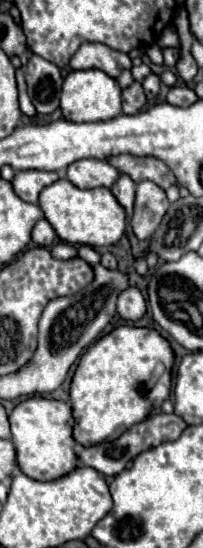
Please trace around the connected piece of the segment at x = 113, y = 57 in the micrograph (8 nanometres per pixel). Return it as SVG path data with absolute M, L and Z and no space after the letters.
M84 42L76 54L70 58L70 68L72 70L88 70L88 68L98 68L116 78L124 68L132 68L130 58L124 52L112 50L106 44L98 42Z

